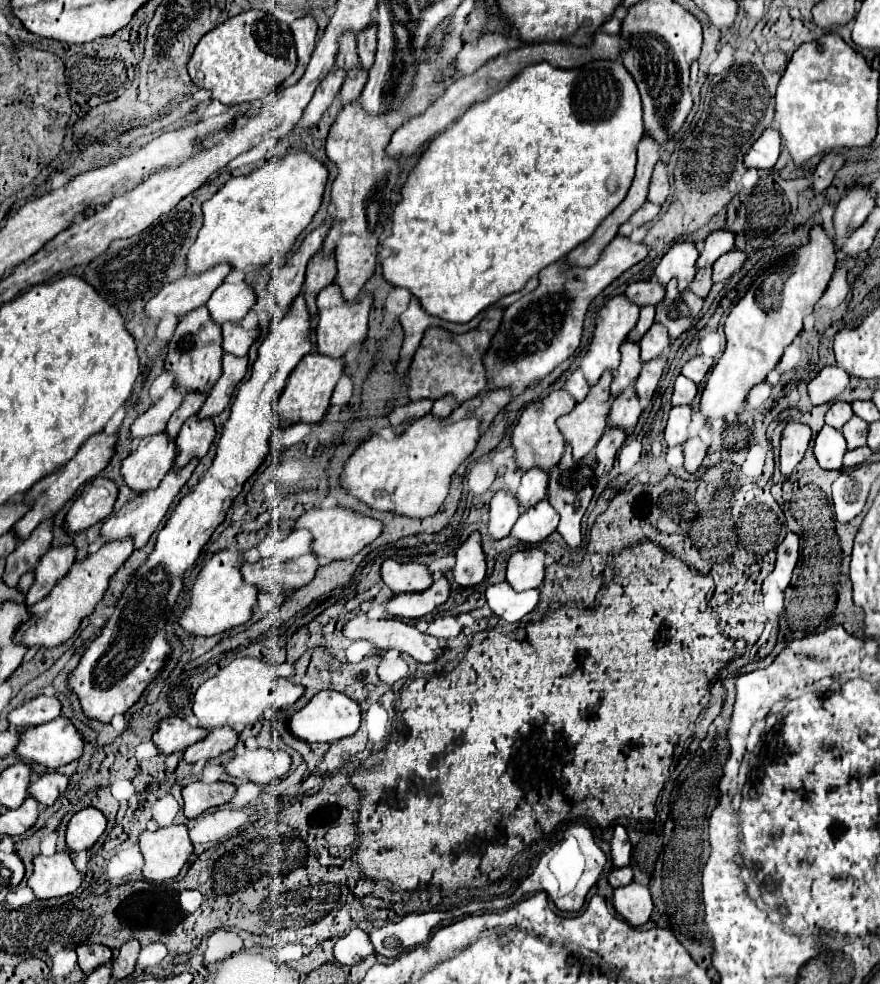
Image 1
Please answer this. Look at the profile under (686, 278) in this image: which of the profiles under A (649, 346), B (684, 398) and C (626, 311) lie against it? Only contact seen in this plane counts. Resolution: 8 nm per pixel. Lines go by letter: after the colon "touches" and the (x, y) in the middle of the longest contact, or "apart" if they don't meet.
A: apart
B: apart
C: apart

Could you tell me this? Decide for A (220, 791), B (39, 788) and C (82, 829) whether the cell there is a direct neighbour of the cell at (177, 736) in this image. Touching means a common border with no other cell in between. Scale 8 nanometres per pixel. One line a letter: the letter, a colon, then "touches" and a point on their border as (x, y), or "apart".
A: apart
B: apart
C: apart

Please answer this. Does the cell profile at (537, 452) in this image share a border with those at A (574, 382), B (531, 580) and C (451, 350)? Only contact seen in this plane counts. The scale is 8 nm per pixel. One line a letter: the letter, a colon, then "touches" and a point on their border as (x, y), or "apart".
A: touches (571, 394)
B: apart
C: apart

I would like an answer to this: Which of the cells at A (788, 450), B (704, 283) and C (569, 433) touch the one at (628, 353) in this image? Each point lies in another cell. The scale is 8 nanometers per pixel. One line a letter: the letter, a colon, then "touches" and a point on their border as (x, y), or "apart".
A: apart
B: apart
C: touches (610, 384)

